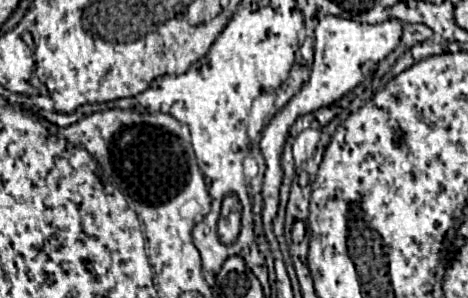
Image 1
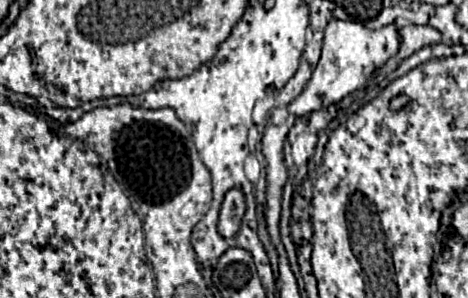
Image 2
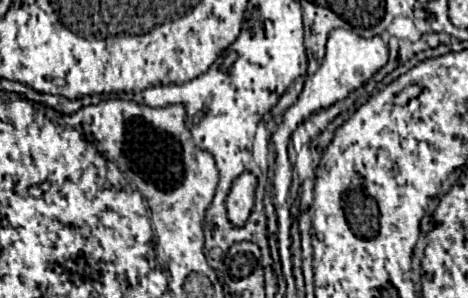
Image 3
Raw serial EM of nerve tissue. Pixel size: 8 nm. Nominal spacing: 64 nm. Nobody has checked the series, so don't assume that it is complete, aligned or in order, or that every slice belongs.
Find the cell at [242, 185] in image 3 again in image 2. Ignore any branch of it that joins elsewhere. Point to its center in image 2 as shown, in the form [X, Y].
[233, 207]

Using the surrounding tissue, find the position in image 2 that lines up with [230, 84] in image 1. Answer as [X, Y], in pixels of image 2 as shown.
[231, 83]

